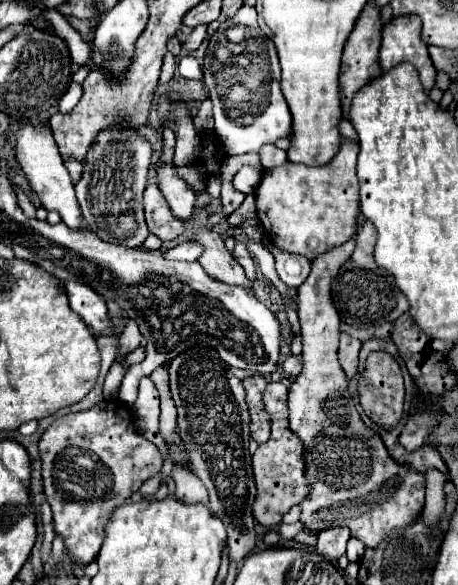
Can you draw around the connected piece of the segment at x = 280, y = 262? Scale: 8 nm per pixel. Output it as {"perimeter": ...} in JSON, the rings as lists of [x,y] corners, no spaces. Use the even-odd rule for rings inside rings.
{"perimeter":[[[264,240],[264,243],[269,243],[269,251],[276,257],[278,277],[290,287],[300,287],[310,273],[310,261],[290,253],[278,253],[278,248],[268,240]]]}

